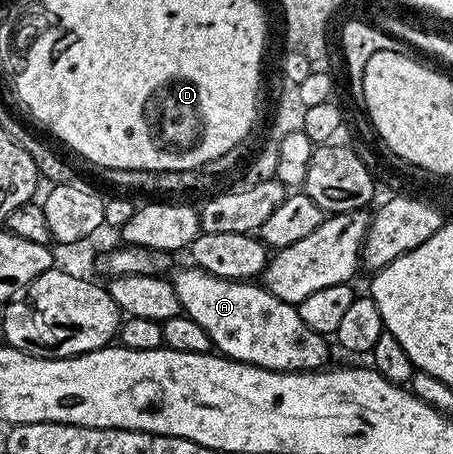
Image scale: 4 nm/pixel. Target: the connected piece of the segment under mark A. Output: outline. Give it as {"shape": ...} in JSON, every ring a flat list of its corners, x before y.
{"shape":[[199,268,191,269,177,269,170,278,180,309,206,328,206,336,210,336,213,347,223,357,261,366,263,370,285,372,319,370,327,363,324,361,328,358,329,339,306,328,293,303,278,300,278,296,255,281,219,278]]}

